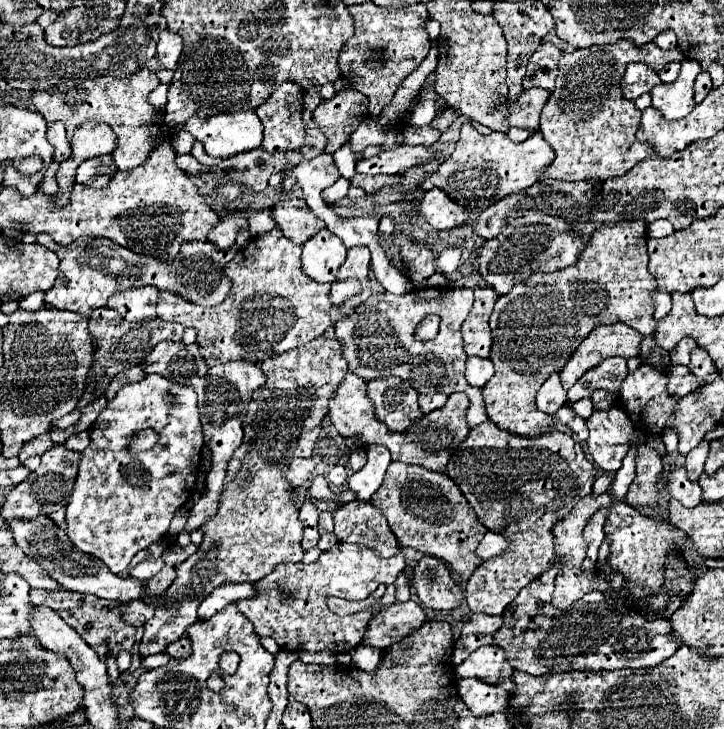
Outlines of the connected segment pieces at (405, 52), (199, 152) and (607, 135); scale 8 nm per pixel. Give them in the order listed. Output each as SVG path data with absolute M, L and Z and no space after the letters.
M371 2L347 6L355 18L355 34L345 42L339 54L341 80L345 86L369 96L369 114L379 112L391 102L401 82L427 58L431 42L425 30L429 12L423 4L411 4L405 8L383 8Z
M195 140L193 148L191 148L191 154L193 154L201 164L205 164L205 166L217 166L217 164L221 162L221 158L211 158L211 156L205 152L203 144L199 144L199 140Z
M617 40L615 44L601 46L601 54L595 54L595 46L563 54L557 86L543 106L539 128L557 158L541 178L603 182L611 176L623 176L641 160L655 156L653 144L637 140L641 110L635 106L635 100L623 98L621 80L629 62L643 62L651 70L663 70L669 62L681 60L683 54L679 48L661 50L655 42L637 46L633 40Z

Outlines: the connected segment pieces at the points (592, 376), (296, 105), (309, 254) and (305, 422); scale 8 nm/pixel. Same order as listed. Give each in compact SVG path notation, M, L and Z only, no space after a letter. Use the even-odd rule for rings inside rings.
M621 356L605 358L601 364L589 368L589 370L567 390L569 402L587 398L587 396L591 396L595 390L599 390L599 388L609 390L609 392L613 392L613 394L619 394L621 382L625 380L627 373L627 358L621 358Z
M287 80L283 82L275 94L271 94L267 98L265 104L261 104L257 110L257 116L261 118L263 122L263 144L261 148L269 154L277 154L277 152L291 152L291 150L299 150L303 144L305 144L305 134L307 134L307 128L301 120L301 112L303 112L303 90Z
M327 228L319 230L313 238L303 244L303 270L317 282L333 282L339 266L345 262L347 248Z
M327 328L323 336L311 340L305 346L267 358L261 364L261 370L265 372L267 382L263 384L263 388L257 388L257 392L253 392L253 398L249 402L249 410L243 420L243 442L229 460L223 492L219 496L219 510L201 526L203 542L199 550L179 564L173 584L163 594L163 602L159 602L155 608L155 616L145 622L145 634L139 644L141 656L163 652L167 644L179 640L185 628L197 622L197 608L201 600L209 596L217 586L235 582L259 582L263 576L273 572L277 564L297 564L303 560L303 524L299 520L297 508L299 490L285 478L285 472L293 458L311 456L321 430L323 416L329 410L329 400L335 396L335 390L347 374L347 360L343 358L341 344L335 340L333 328Z

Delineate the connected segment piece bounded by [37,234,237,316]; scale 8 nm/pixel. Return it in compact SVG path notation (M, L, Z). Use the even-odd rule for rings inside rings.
M37 234L37 242L53 250L61 258L59 278L45 294L45 304L57 310L71 310L89 316L93 308L105 306L109 296L117 290L137 284L151 284L159 290L171 290L201 306L215 306L225 300L229 292L229 278L223 274L225 264L237 254L237 246L221 250L211 242L183 244L183 256L173 262L161 262L137 252L131 252L107 238L79 238L71 246L59 246L49 236Z

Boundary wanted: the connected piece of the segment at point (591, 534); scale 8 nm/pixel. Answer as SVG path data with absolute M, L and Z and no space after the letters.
M601 508L597 510L591 520L587 522L585 530L583 530L583 536L587 540L587 556L583 560L583 570L593 570L595 564L597 564L597 550L599 550L599 544L601 540L605 538L605 532L603 532L603 526L605 526L605 520L607 520L607 514L611 512L611 508Z

